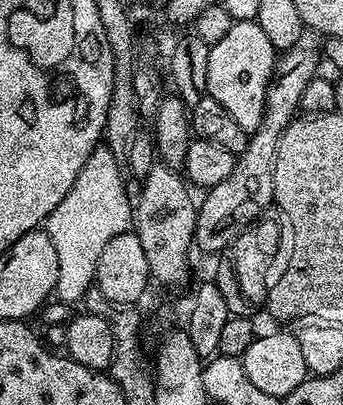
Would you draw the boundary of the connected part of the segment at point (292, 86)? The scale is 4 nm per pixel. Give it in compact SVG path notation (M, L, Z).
M296 46L284 51L275 61L275 73L265 94L265 114L261 118L261 126L250 133L247 145L240 156L236 156L233 174L225 178L225 182L217 182L217 186L206 189L203 202L198 205L194 243L203 252L222 253L250 228L260 216L272 207L275 199L273 190L273 170L277 162L277 146L283 137L283 131L291 125L300 111L299 103L305 86L320 71L321 60L304 46Z

